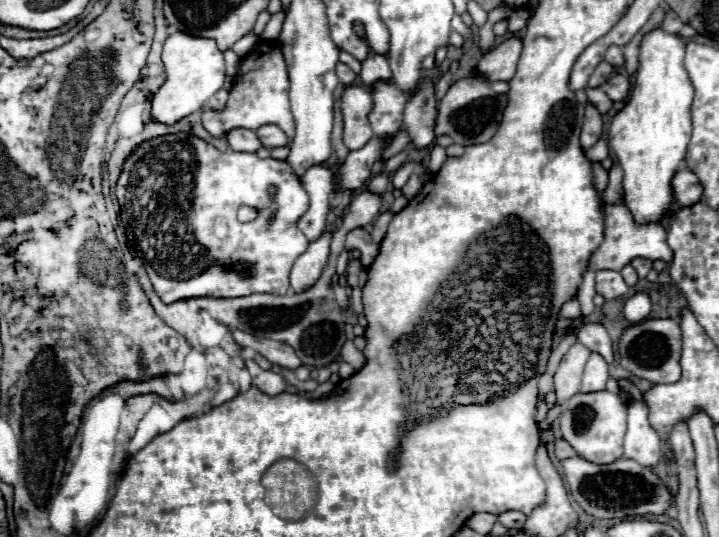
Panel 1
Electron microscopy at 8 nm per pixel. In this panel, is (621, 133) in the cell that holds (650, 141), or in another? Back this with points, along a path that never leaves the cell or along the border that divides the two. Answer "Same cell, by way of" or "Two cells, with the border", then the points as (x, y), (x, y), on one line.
Same cell, by way of (635, 134)

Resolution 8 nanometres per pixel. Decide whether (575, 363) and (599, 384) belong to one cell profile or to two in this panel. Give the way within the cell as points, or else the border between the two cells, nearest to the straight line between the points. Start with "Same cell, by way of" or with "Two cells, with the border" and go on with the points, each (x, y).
Two cells, with the border (580, 393), (580, 387), (582, 377), (585, 371), (585, 366), (587, 365), (587, 360), (589, 360), (592, 353)

